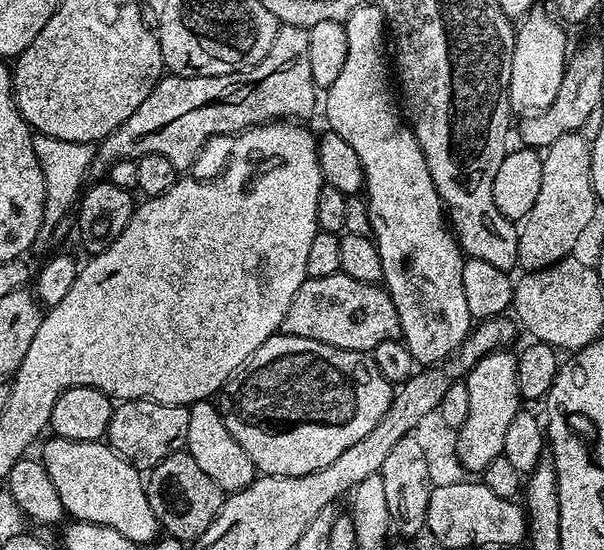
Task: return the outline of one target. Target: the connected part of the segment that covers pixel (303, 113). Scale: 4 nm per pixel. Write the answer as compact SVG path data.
M280 25L270 50L256 65L243 69L241 73L231 73L221 77L178 77L165 75L146 95L146 100L122 127L118 127L109 137L99 142L96 149L95 164L101 167L113 165L115 161L139 159L150 155L162 155L178 171L188 171L196 161L200 148L211 137L220 137L223 133L239 135L253 125L266 125L277 119L304 119L318 109L318 90L314 75L310 75L310 35L308 30L297 25Z

